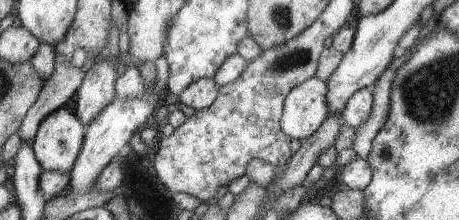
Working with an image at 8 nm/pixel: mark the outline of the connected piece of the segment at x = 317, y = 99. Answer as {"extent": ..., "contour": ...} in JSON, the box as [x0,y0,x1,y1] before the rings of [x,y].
{"extent":[281,76,328,141],"contour":[[[313,76],[289,90],[282,102],[281,130],[302,141],[328,116],[325,82]]]}

